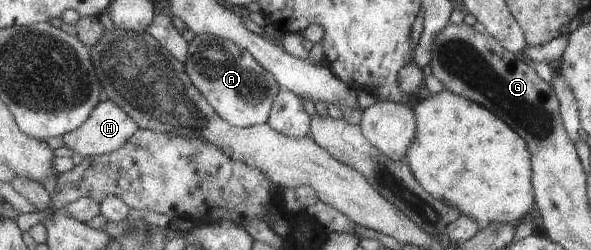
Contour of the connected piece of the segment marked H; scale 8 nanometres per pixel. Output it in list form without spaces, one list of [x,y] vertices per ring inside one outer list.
[[[104,98],[79,129],[66,133],[62,138],[65,141],[65,146],[71,151],[85,157],[95,157],[121,149],[137,133],[139,128],[137,121],[127,115],[127,112],[123,111],[118,103]]]

